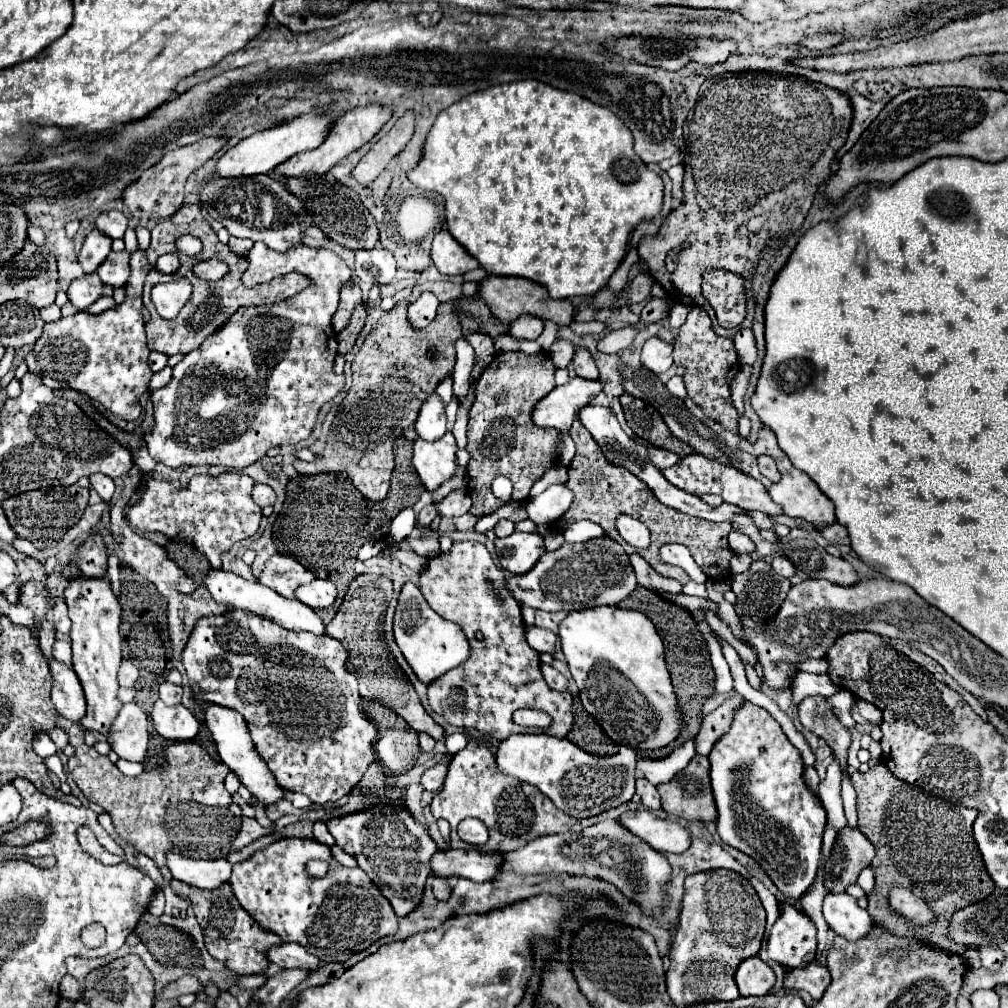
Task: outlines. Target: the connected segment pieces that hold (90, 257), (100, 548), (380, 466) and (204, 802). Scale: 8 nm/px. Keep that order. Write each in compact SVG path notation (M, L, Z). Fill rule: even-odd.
M92 230L86 236L82 250L78 254L78 262L86 274L96 272L96 268L106 260L106 256L110 254L110 244L112 240L106 238L104 234L98 234L98 230Z
M92 534L86 542L78 546L78 556L72 558L76 566L92 578L102 578L106 576L108 568L108 548L104 544L102 534Z
M400 300L382 316L360 346L352 362L352 388L348 390L340 406L340 414L334 420L326 450L316 462L294 464L302 474L346 472L352 484L370 502L382 502L386 498L394 468L392 446L406 428L414 426L422 404L436 392L436 386L452 374L456 366L454 344L464 336L456 314L456 300L440 304L436 320L426 328L414 328L406 310L406 300ZM432 348L436 348L434 358L428 356Z
M58 716L58 726L68 732L70 744L76 748L76 754L68 762L68 772L84 796L102 806L110 814L116 832L130 846L150 856L158 868L164 868L168 852L196 860L228 856L242 824L242 810L232 802L232 796L224 786L224 778L230 772L226 764L214 762L198 744L182 742L166 746L168 768L146 770L136 778L128 778L122 776L108 756L102 756L84 744L80 724L66 722L66 718Z

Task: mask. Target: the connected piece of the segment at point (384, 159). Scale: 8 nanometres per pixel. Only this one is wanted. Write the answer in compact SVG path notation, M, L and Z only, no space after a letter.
M408 110L402 118L396 120L392 130L370 148L370 152L352 170L352 176L356 178L358 184L368 186L370 182L374 182L386 170L388 162L406 148L406 144L414 134L414 124L416 124L414 120L416 120L414 110Z

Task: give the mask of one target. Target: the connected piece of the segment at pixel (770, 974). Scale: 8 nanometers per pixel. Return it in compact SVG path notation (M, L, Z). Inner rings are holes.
M758 956L746 958L736 970L736 984L742 996L764 996L776 982L774 970Z

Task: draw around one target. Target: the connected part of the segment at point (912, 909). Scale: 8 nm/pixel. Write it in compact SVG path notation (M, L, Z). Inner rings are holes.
M906 888L890 890L890 906L908 920L912 920L914 924L926 924L932 920L932 912L928 910L928 906L914 894L910 894L910 890Z

